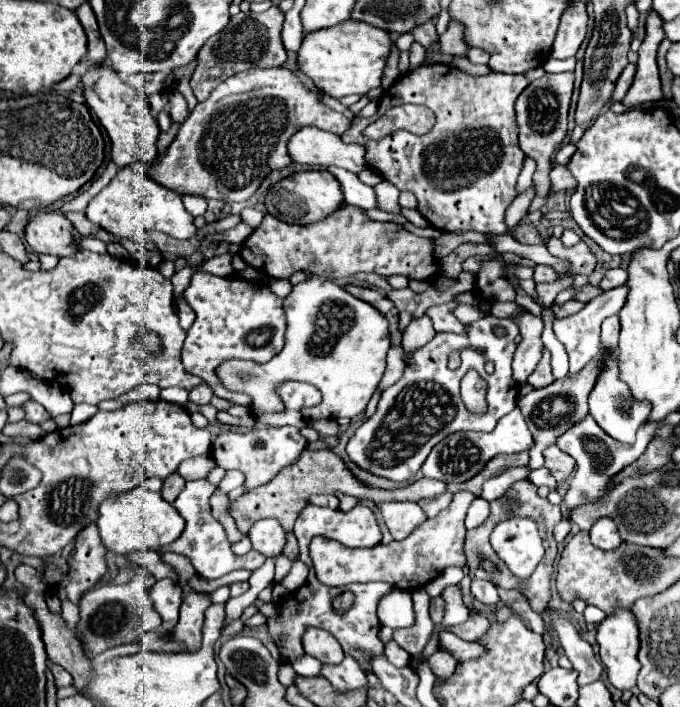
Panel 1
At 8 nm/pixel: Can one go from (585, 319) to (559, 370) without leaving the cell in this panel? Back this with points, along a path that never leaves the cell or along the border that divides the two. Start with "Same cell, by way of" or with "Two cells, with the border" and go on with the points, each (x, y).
Two cells, with the border (555, 317), (553, 323), (555, 337), (564, 345), (564, 348), (568, 353), (569, 372), (567, 377)

